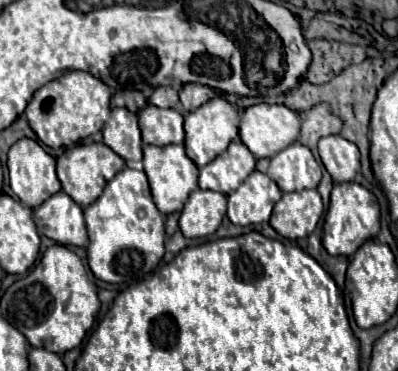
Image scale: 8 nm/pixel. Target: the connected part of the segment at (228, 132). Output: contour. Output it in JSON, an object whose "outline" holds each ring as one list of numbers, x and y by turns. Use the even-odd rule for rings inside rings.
{"outline":[[214,96,212,100,208,100,208,104,202,104,198,110,190,112,184,118,184,130,186,130,186,154,188,158,198,166,206,166,208,162,212,162,218,154,222,154,228,144,232,140,238,138,238,124,240,124,240,116,238,110,222,96]]}

